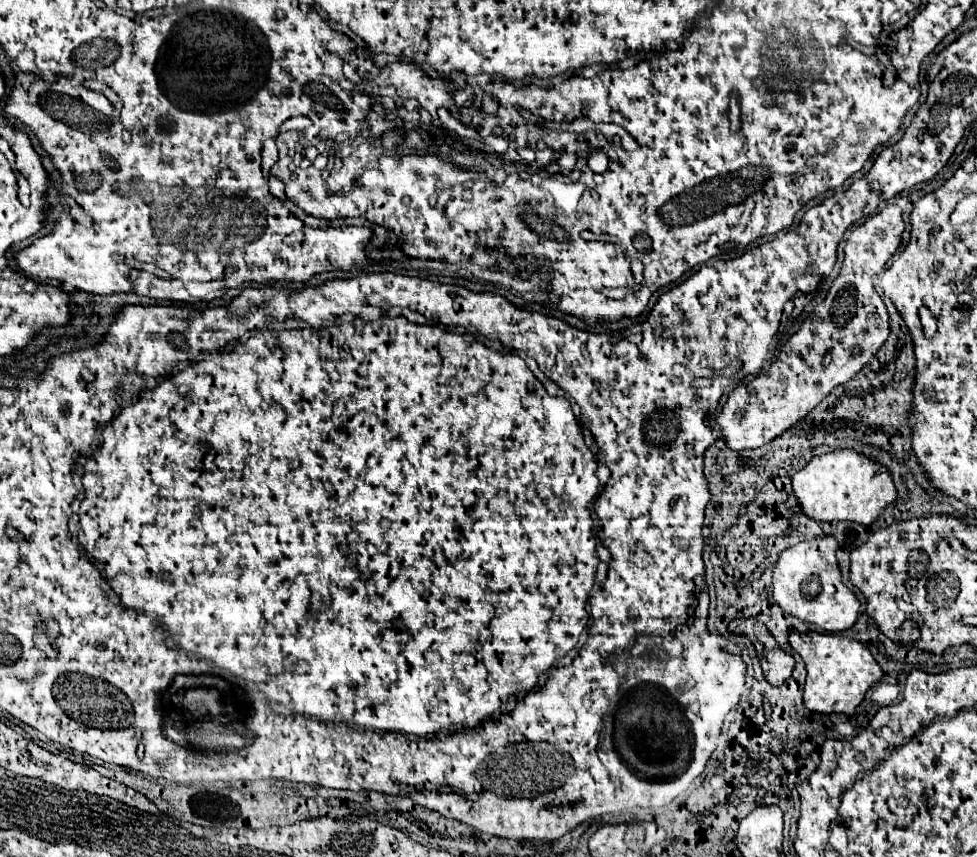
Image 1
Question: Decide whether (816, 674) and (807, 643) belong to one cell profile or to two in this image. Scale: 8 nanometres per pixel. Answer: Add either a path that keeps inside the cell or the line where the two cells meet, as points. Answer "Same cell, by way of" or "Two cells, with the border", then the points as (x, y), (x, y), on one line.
Same cell, by way of (811, 659)

